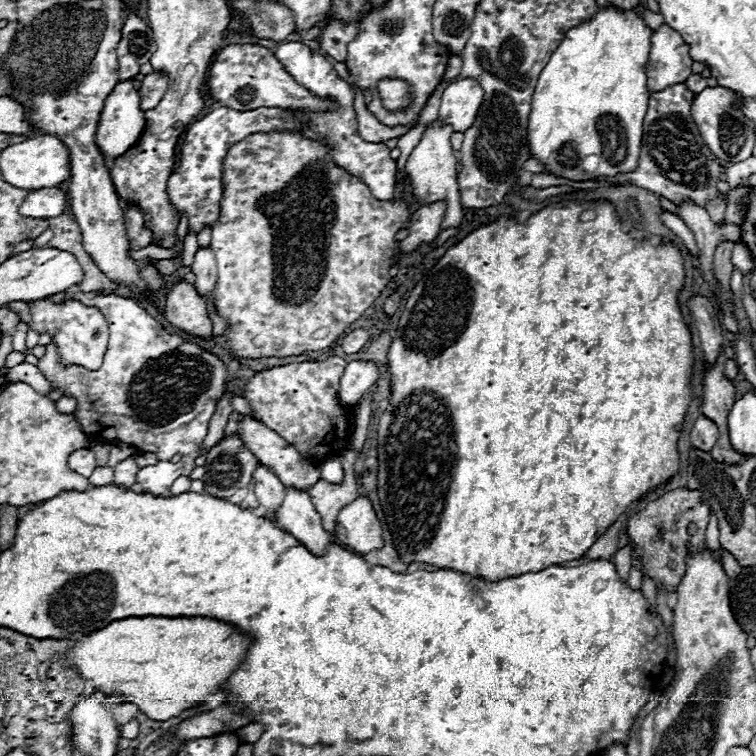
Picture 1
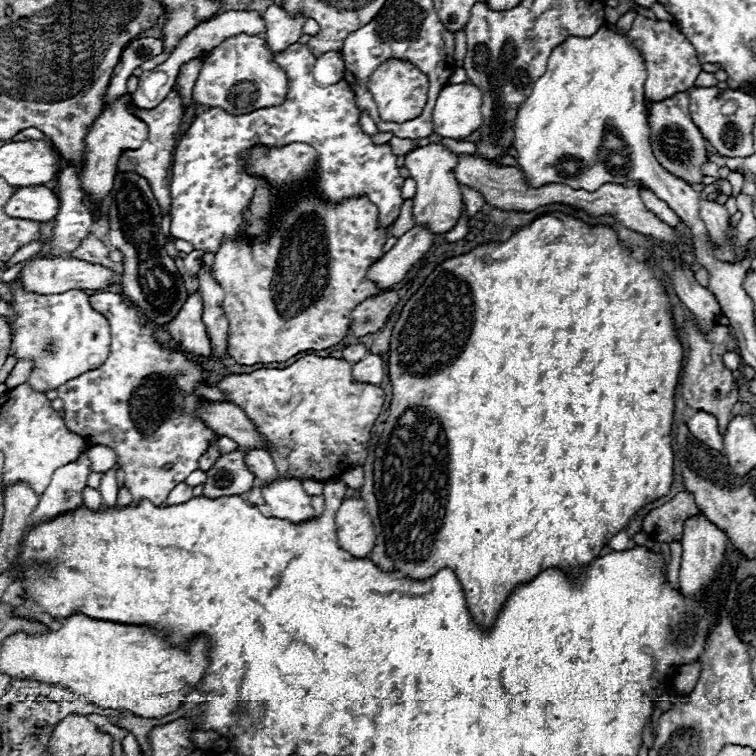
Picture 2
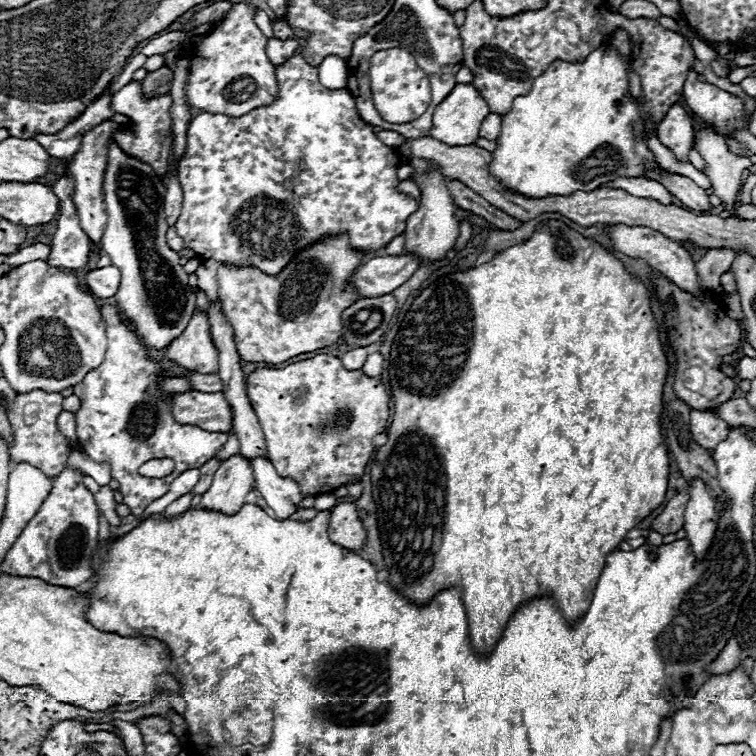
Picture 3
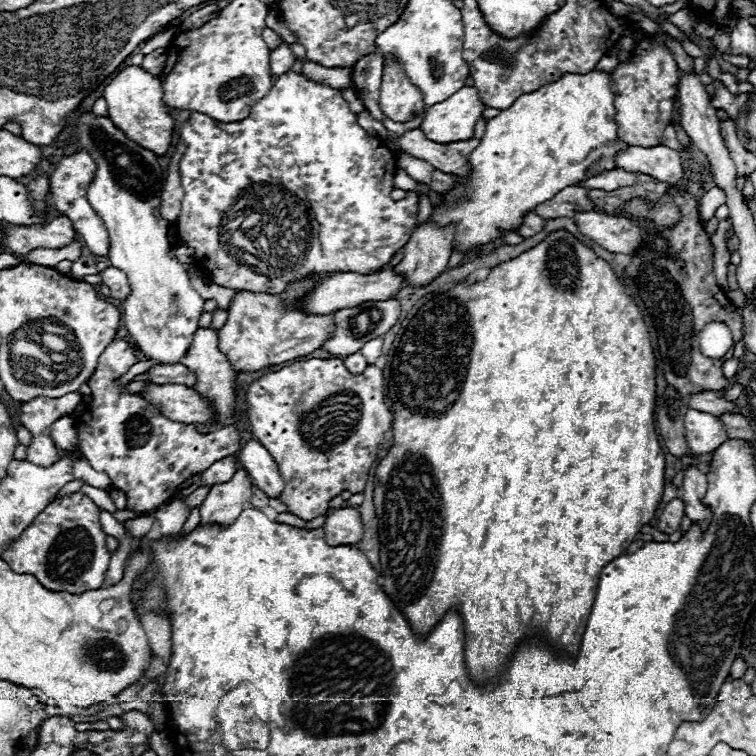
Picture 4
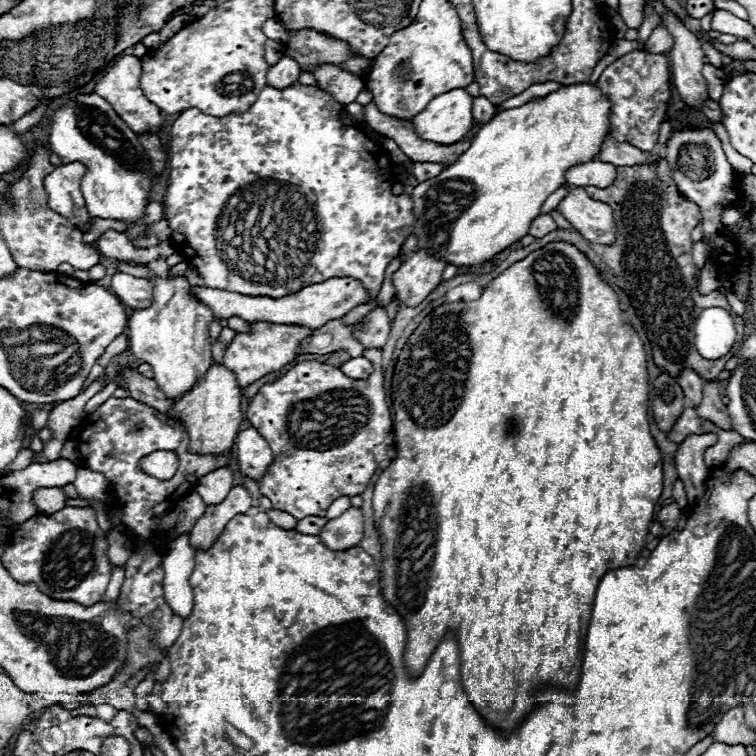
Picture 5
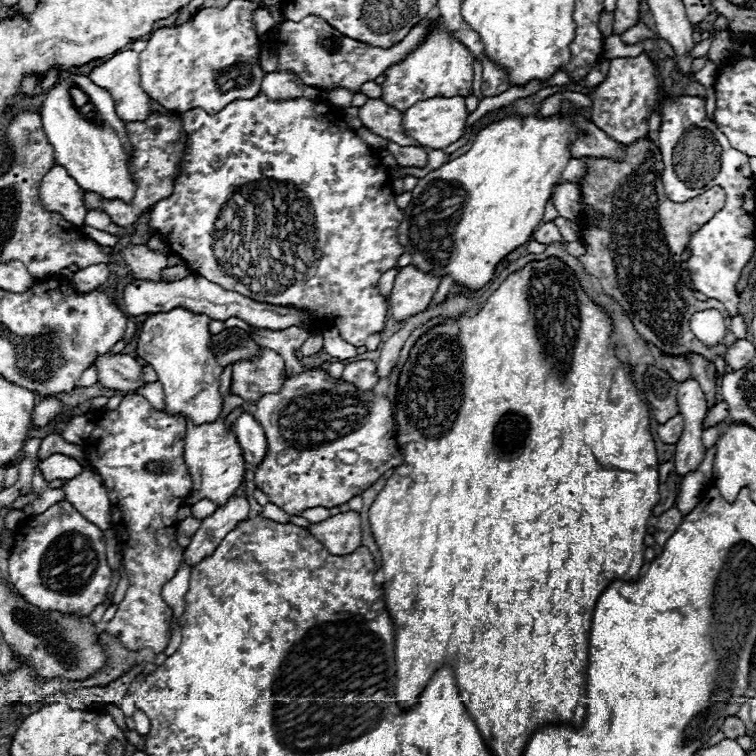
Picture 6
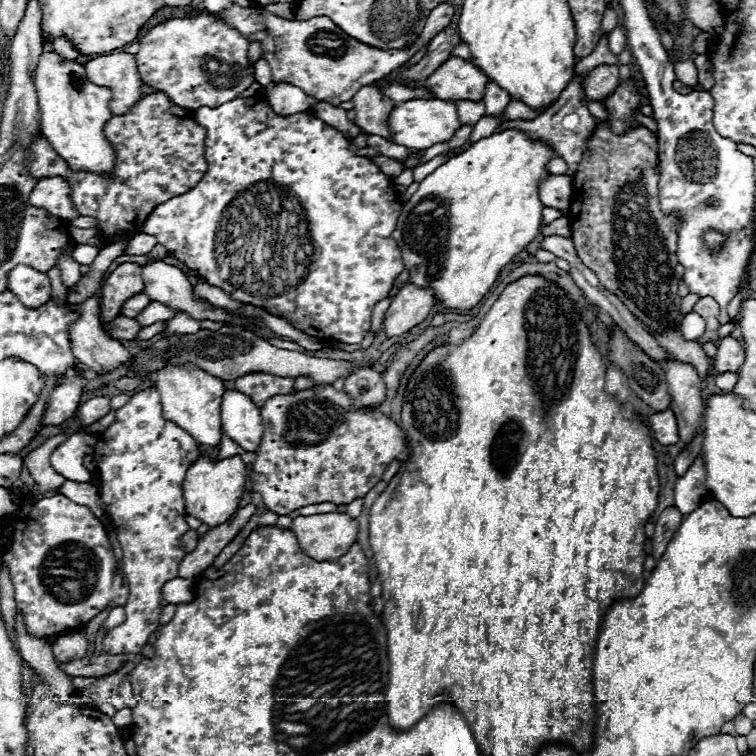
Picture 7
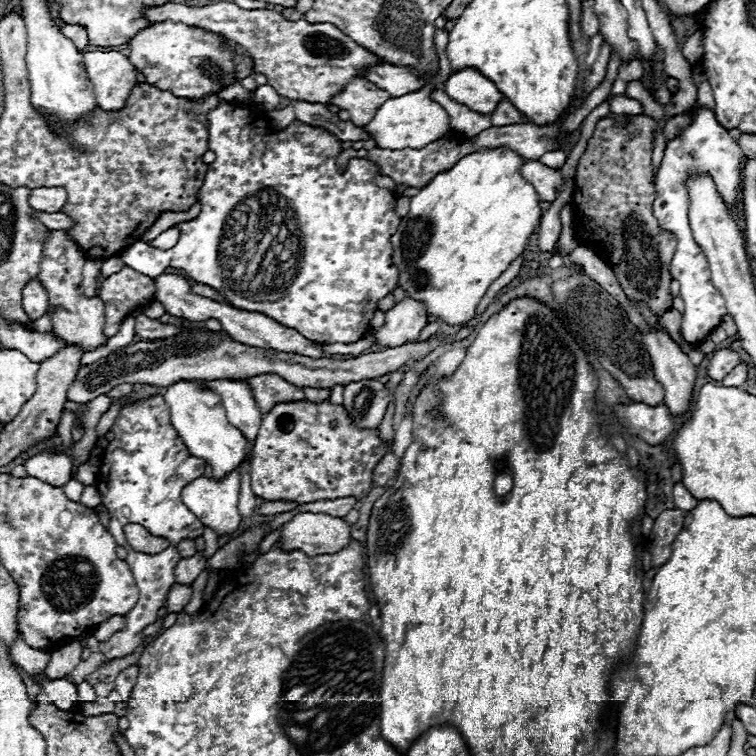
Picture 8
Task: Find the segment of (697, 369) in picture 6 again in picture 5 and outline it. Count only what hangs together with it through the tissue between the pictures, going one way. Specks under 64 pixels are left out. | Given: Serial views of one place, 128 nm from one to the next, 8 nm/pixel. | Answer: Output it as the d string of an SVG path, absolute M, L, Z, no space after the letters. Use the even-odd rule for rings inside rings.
M716 382L704 384L704 398L702 404L696 408L696 412L722 430L734 430L732 420L728 416L728 408L720 400L720 386Z

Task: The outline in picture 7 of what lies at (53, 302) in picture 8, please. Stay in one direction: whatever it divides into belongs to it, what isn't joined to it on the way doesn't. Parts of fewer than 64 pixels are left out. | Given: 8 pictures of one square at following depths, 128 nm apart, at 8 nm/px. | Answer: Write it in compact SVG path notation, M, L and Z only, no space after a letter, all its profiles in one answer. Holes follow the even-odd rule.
M70 250L68 254L64 254L64 256L60 256L58 262L56 262L56 264L60 266L62 280L64 280L64 284L66 284L68 288L72 288L72 286L80 280L80 264L74 262L74 260L70 258L70 254L72 254L72 250ZM88 298L84 304L78 304L78 312L80 312L80 320L70 328L70 338L72 338L72 348L74 348L74 356L92 372L96 372L98 376L110 374L116 368L120 368L122 364L130 362L130 354L128 350L118 342L108 338L102 328L100 328L100 320L98 320L98 298Z

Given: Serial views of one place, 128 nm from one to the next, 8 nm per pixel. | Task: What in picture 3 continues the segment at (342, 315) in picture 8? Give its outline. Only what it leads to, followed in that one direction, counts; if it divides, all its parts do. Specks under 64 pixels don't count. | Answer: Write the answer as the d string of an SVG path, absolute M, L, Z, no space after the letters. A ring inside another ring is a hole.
M300 52L292 54L284 64L276 66L276 76L280 80L280 90L278 90L274 104L254 108L240 118L202 112L190 122L188 134L186 134L186 150L184 150L184 156L180 158L180 162L176 166L178 182L180 182L182 192L184 192L182 212L180 212L180 216L174 224L178 236L182 236L186 248L192 248L200 260L212 258L212 260L218 260L218 262L230 262L230 264L240 264L240 266L256 266L256 268L260 268L268 274L280 272L292 260L292 256L298 248L304 248L310 242L314 242L316 238L320 238L324 234L332 234L332 232L336 232L336 234L348 232L350 244L354 248L364 248L368 254L384 248L394 236L398 236L400 232L406 230L406 220L408 220L410 212L414 212L418 208L418 202L414 198L398 192L400 180L396 176L396 170L400 166L400 158L398 158L396 150L382 144L378 140L378 136L372 132L372 128L358 118L354 98L346 88L330 90L330 88L324 88L318 82L318 70L314 66L310 66ZM374 352L374 354L370 354L366 358L366 362L362 366L362 372L366 372L366 376L374 376L376 378L376 376L382 374L382 362L384 362L382 354L380 352Z

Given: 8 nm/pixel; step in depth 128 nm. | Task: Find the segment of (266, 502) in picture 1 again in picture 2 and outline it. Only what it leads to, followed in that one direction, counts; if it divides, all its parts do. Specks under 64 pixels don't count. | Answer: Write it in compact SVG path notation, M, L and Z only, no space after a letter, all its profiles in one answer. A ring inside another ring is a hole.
M266 450L246 452L246 466L250 468L250 472L254 472L256 484L260 484L260 486L268 486L268 484L276 482L278 478L282 478L274 466L272 456Z

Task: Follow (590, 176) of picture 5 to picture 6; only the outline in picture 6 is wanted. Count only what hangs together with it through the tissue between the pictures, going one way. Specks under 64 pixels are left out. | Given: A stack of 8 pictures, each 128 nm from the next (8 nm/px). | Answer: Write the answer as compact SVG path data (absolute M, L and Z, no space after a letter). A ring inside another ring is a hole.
M572 158L562 170L564 182L580 182L586 176L586 162L582 158Z

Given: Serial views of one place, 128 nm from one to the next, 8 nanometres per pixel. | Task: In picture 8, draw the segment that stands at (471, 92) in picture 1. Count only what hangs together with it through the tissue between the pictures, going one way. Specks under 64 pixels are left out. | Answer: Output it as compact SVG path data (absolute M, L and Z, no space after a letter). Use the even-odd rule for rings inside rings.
M422 88L418 92L410 92L406 96L386 100L386 104L382 104L382 108L378 108L374 120L370 124L366 124L364 128L376 138L380 148L388 148L388 150L416 148L418 150L438 138L448 136L450 116L440 104L432 102L426 94L426 88Z

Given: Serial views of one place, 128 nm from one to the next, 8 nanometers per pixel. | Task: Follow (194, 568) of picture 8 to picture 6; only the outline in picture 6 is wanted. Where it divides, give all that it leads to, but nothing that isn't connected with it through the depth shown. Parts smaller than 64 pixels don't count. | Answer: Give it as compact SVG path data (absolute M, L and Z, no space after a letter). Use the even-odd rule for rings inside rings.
M230 496L222 508L206 516L184 552L186 562L194 566L206 556L210 556L218 548L218 544L224 540L226 532L230 532L230 528L234 528L240 520L248 518L248 510L250 510L250 504L246 498Z

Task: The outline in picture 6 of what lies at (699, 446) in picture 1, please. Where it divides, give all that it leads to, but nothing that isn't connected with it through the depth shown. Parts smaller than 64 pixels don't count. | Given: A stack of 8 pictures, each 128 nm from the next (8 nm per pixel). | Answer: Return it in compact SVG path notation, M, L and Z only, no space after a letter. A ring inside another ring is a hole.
M682 414L670 418L666 424L658 424L658 436L666 444L676 444L682 436L682 430L684 430L684 416Z

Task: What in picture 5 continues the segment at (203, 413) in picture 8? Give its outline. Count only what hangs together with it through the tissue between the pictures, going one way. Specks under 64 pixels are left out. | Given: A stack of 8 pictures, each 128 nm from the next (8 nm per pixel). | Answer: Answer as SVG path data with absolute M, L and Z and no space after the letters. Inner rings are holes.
M158 258L148 264L126 262L132 266L144 266L152 272L148 282L152 282L152 304L144 310L132 310L128 316L128 342L134 356L142 362L148 362L154 368L154 380L166 392L166 396L182 396L192 388L198 376L206 372L212 362L208 336L208 324L214 320L212 310L194 298L190 284L184 276L168 276L172 266L166 264L166 258ZM176 296L176 302L172 298Z

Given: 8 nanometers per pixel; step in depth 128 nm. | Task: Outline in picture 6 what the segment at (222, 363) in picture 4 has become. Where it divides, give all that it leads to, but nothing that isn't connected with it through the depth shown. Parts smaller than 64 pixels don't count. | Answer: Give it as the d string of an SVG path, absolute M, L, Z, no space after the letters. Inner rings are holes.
M158 381L148 383L146 386L143 386L134 392L129 392L129 394L142 395L155 409L166 412L165 396L163 396L163 389ZM222 414L218 420L198 426L190 418L186 418L186 428L188 432L184 444L184 460L194 480L188 502L194 504L200 498L210 498L222 506L236 492L244 478L244 458L234 434L234 426L228 424L226 416Z

